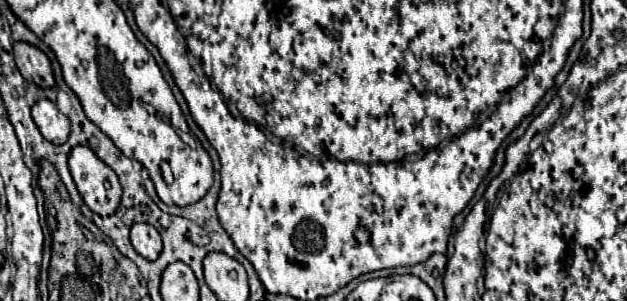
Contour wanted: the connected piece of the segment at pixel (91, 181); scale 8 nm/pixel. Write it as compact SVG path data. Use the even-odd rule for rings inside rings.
M88 146L72 148L68 164L86 206L98 216L114 214L122 198L122 186L116 172L106 166Z

